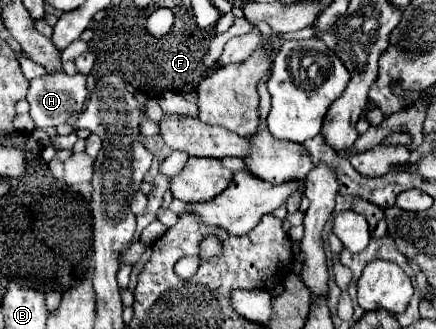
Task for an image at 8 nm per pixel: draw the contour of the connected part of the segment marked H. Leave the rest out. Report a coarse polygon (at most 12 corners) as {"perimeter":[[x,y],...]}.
{"perimeter":[[48,73],[30,81],[30,117],[40,129],[76,119],[86,75]]}

